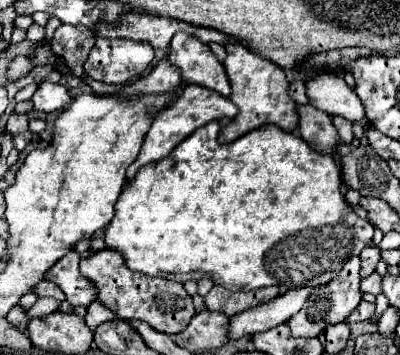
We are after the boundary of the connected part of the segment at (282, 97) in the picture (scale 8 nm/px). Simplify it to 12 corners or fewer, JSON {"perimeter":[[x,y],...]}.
{"perimeter":[[237,42],[225,44],[239,114],[221,144],[275,124],[299,126],[287,74]]}

